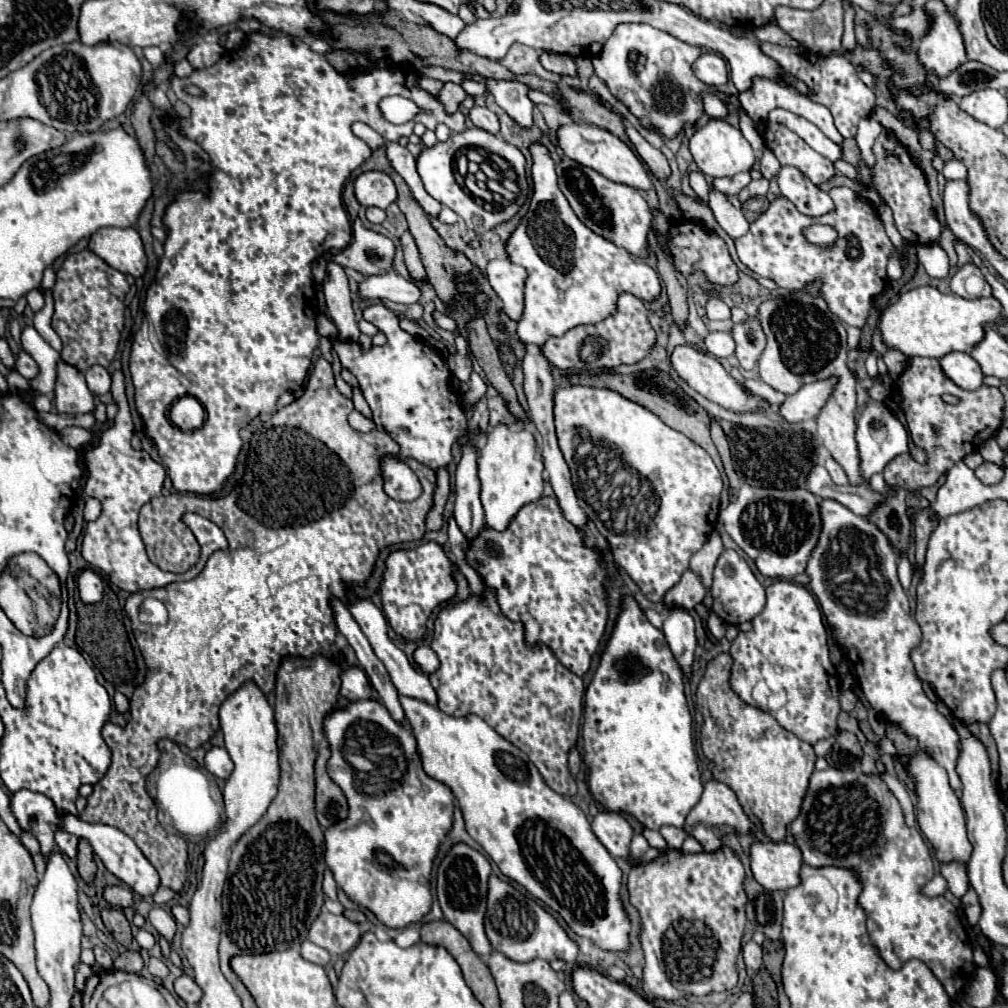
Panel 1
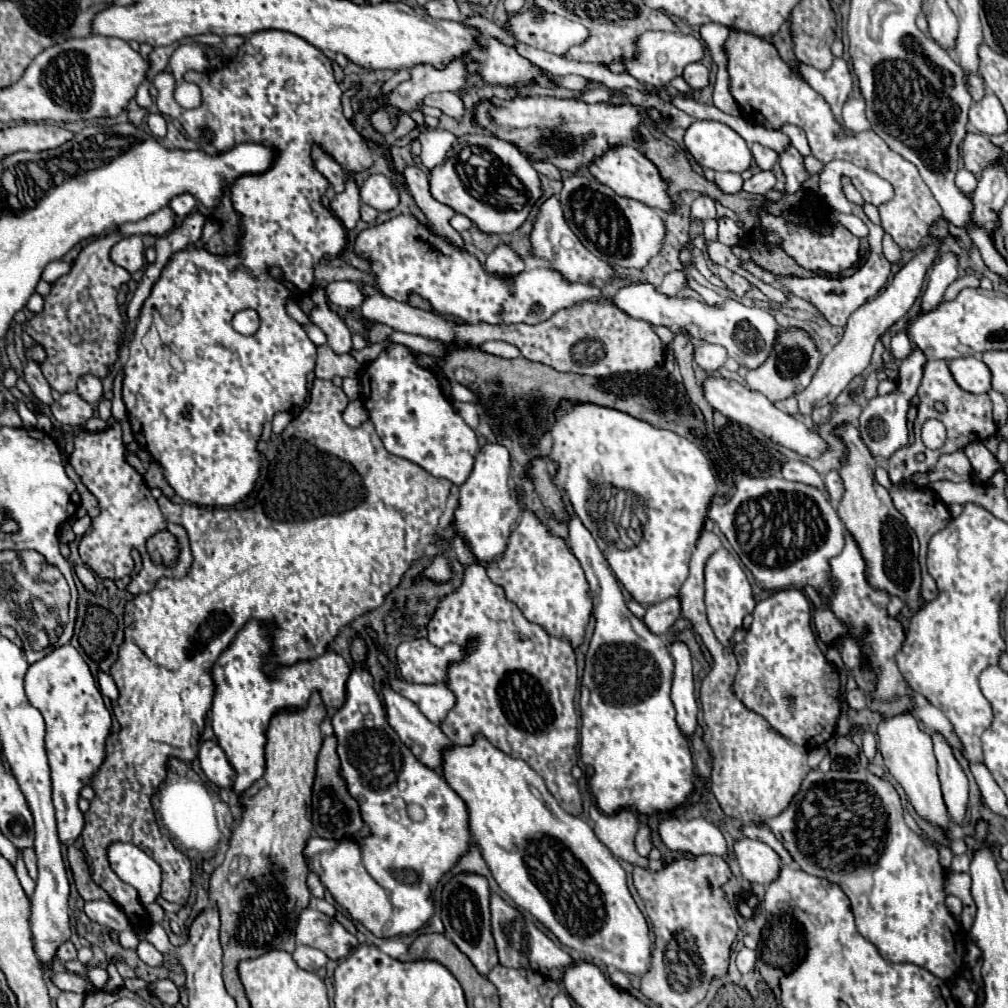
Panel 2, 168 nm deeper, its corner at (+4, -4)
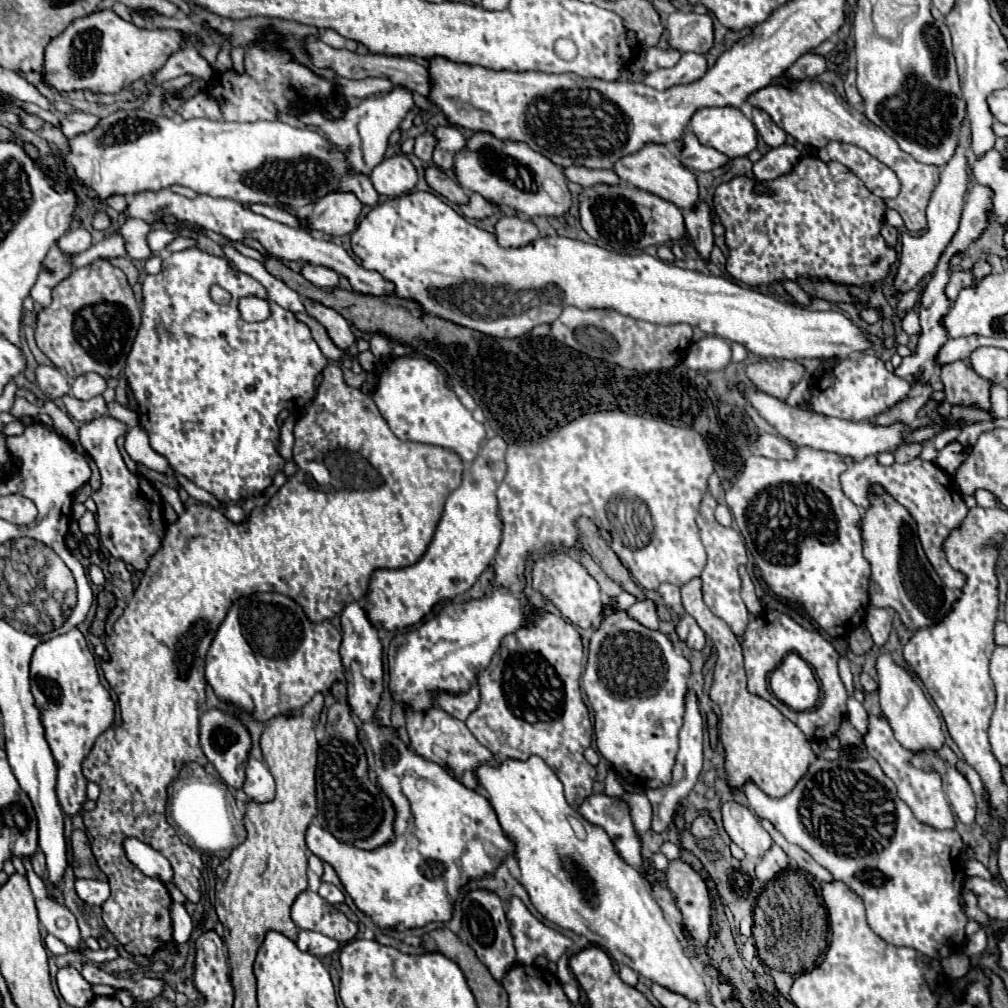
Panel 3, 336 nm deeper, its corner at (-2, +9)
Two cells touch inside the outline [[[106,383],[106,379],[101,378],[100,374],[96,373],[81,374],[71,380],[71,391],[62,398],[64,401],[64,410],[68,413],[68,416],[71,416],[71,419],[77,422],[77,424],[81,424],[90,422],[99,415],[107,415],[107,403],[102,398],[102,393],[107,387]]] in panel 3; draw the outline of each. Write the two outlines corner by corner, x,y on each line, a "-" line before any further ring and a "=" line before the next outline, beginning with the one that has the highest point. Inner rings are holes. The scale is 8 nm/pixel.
87,373
77,376
71,380
71,395
80,400
90,400
98,395
102,395
106,390
106,379
101,378
100,374
=
68,393
62,400
64,401
64,410
77,424
90,422
99,415
107,415
107,403
102,395
90,398
90,400
80,400

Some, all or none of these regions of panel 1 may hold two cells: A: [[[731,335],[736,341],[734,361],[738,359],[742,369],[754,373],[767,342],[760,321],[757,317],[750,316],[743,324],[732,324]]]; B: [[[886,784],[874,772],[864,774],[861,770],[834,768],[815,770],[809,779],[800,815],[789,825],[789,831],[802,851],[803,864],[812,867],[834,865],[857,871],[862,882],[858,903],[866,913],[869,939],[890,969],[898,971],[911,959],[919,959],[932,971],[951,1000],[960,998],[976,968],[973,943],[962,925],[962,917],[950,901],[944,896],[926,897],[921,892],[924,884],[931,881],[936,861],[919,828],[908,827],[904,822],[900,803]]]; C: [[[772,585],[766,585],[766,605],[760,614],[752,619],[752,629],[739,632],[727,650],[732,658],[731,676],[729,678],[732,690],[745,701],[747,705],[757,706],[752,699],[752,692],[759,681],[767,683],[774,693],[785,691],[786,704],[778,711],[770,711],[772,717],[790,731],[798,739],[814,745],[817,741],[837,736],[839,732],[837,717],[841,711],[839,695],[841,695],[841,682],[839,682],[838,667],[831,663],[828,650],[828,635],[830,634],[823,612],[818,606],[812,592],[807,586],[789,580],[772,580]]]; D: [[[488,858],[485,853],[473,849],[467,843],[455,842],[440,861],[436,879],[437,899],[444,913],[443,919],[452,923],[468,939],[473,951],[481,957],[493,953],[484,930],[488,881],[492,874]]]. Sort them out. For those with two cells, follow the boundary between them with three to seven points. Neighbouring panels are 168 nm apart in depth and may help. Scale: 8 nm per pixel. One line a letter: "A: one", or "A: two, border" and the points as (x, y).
A: one
B: one
C: one
D: one

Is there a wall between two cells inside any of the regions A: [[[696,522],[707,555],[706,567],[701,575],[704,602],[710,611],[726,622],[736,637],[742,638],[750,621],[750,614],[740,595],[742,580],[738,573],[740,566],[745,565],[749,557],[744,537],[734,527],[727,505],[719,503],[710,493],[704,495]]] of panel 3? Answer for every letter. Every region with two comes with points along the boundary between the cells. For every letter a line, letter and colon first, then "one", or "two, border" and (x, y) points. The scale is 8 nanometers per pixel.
A: two, border (718, 502), (714, 510), (714, 518), (721, 525), (733, 526)

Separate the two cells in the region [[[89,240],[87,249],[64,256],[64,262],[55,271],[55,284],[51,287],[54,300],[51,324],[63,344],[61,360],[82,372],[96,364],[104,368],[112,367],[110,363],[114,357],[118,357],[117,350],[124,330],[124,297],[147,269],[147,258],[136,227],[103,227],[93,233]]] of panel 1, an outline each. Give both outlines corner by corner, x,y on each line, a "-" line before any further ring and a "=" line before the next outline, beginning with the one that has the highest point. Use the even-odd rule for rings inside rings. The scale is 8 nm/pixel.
136,227
98,229
88,241
88,249
112,269
141,280
147,258
=
88,248
64,257
64,262
55,271
55,284
51,287
54,300
51,324
63,344
61,360
82,372
96,364
110,368
112,359
118,357
124,330
124,297
137,279
112,269

